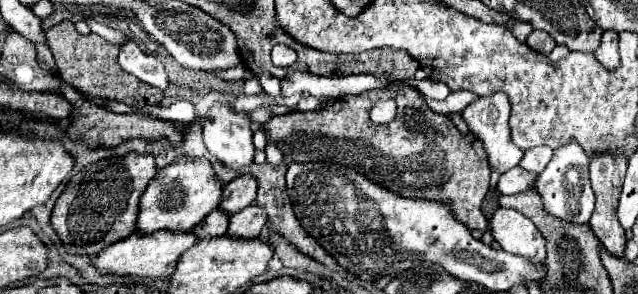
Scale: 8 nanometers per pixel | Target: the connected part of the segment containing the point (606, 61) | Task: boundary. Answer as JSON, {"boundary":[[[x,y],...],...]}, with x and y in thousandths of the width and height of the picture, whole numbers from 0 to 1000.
{"boundary":[[[945,105],[945,139],[942,139],[942,160],[936,167],[933,194],[936,194],[936,207],[939,207],[945,228],[951,228],[951,235],[970,228],[967,146],[970,146],[970,112],[967,112],[967,105]]]}

